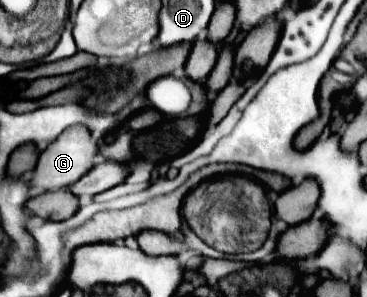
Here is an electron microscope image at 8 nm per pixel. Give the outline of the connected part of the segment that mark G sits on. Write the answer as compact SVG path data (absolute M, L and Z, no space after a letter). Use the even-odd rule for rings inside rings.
M72 127L70 131L66 129L54 143L50 143L40 153L38 165L34 169L34 177L30 179L30 187L34 191L58 191L58 189L66 189L70 185L74 185L76 181L80 181L98 161L100 161L100 153L98 153L98 145L92 141L92 133L84 131L84 127L76 127L76 129ZM84 135L88 135L88 139Z

